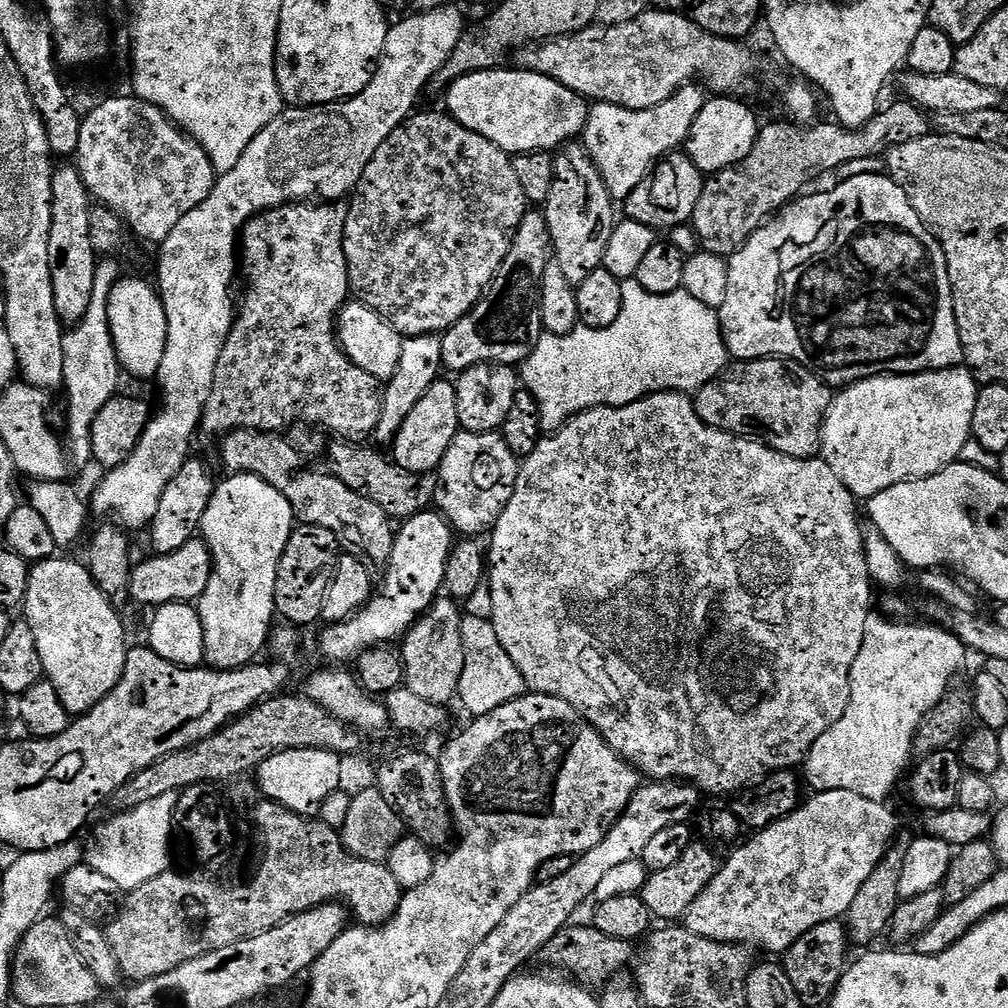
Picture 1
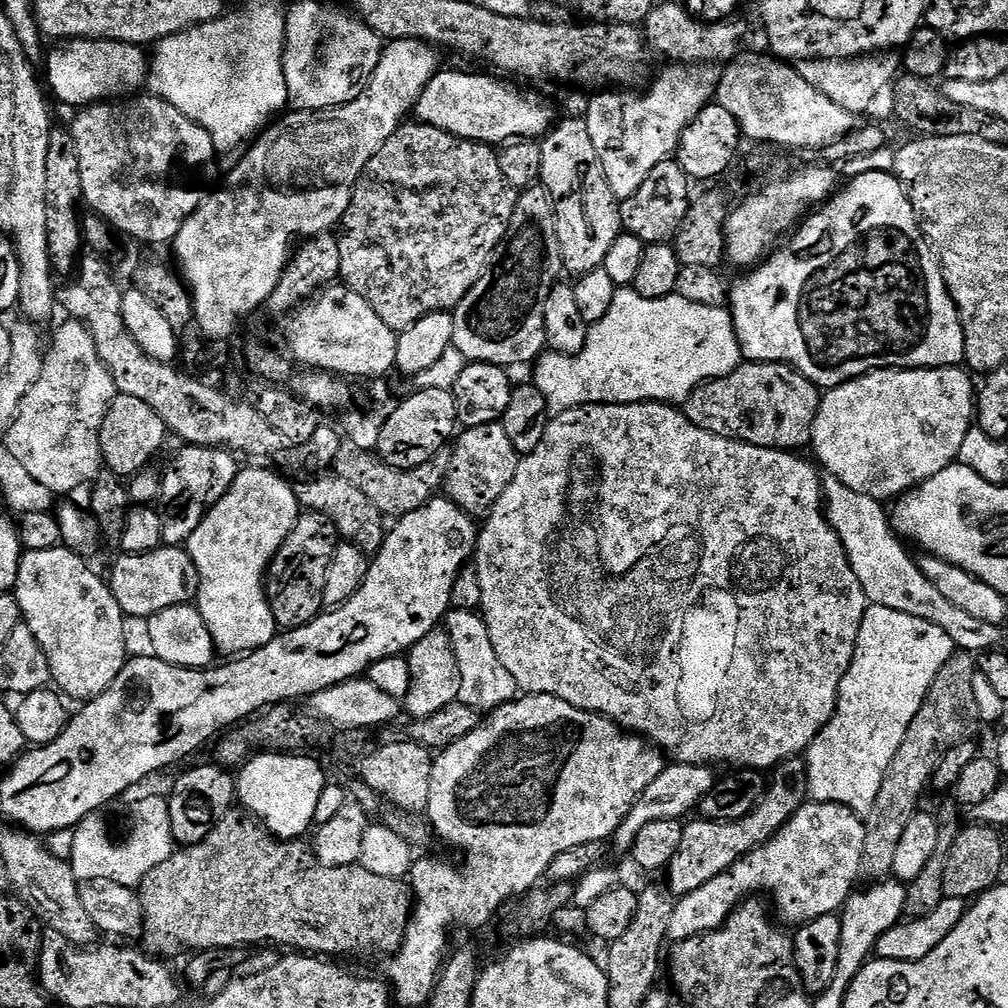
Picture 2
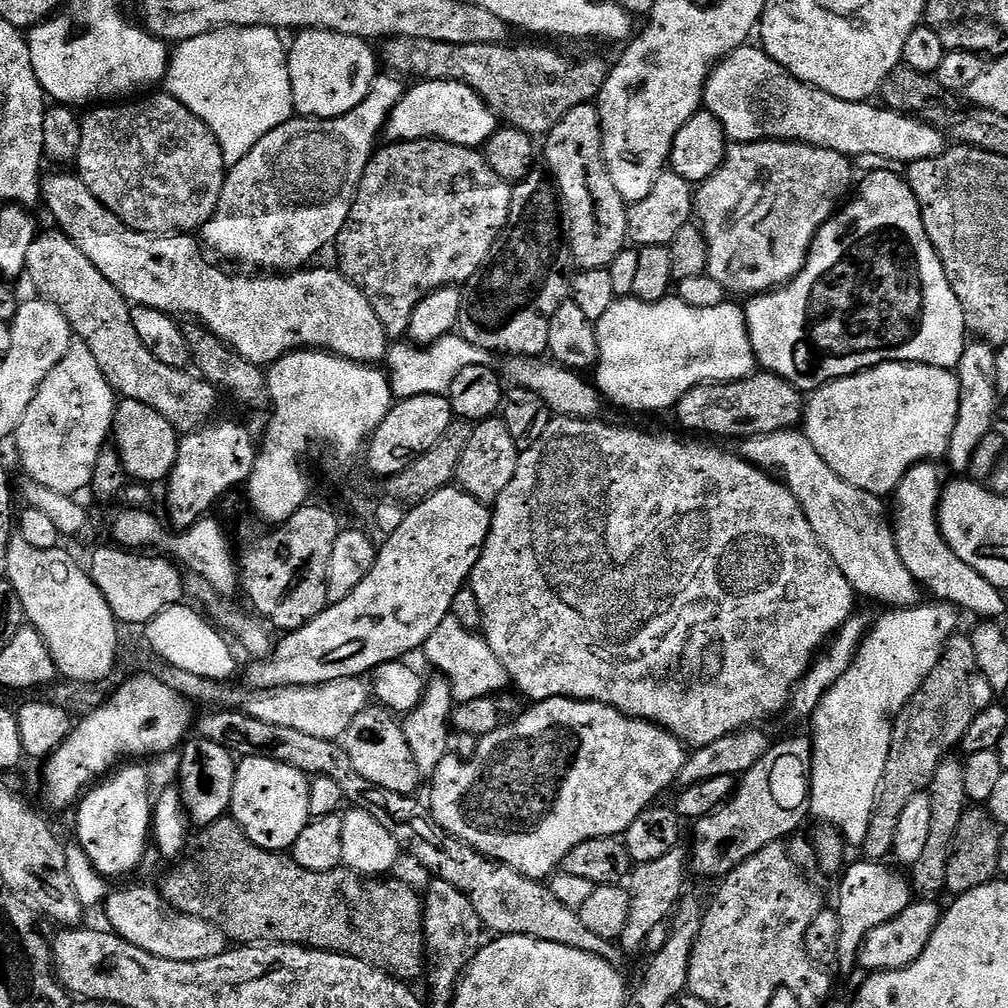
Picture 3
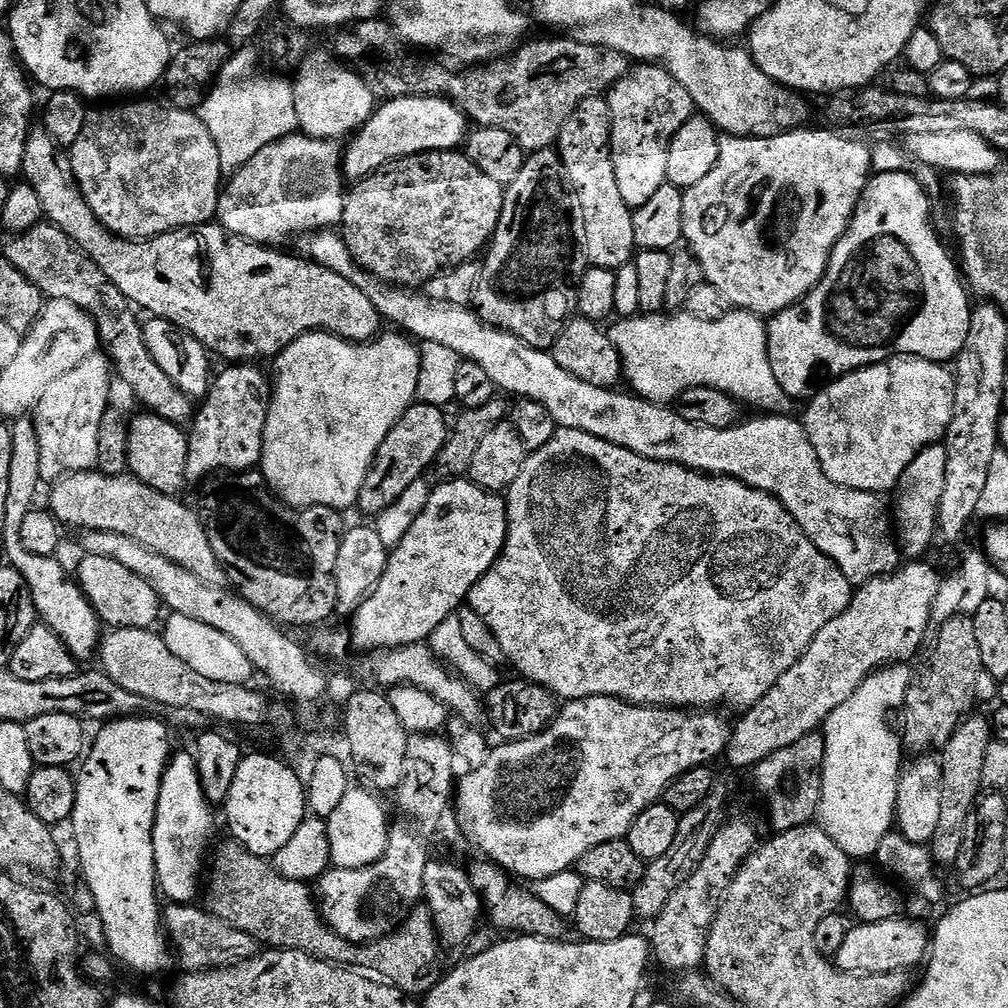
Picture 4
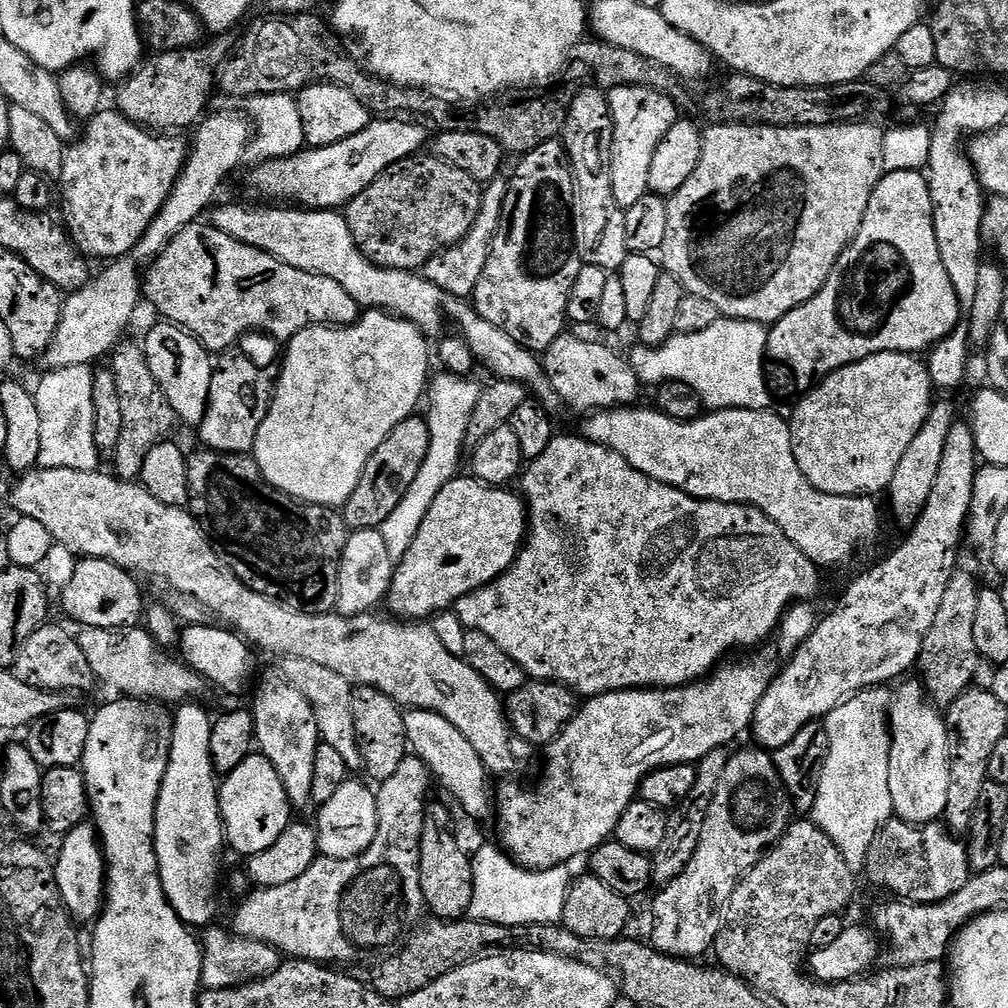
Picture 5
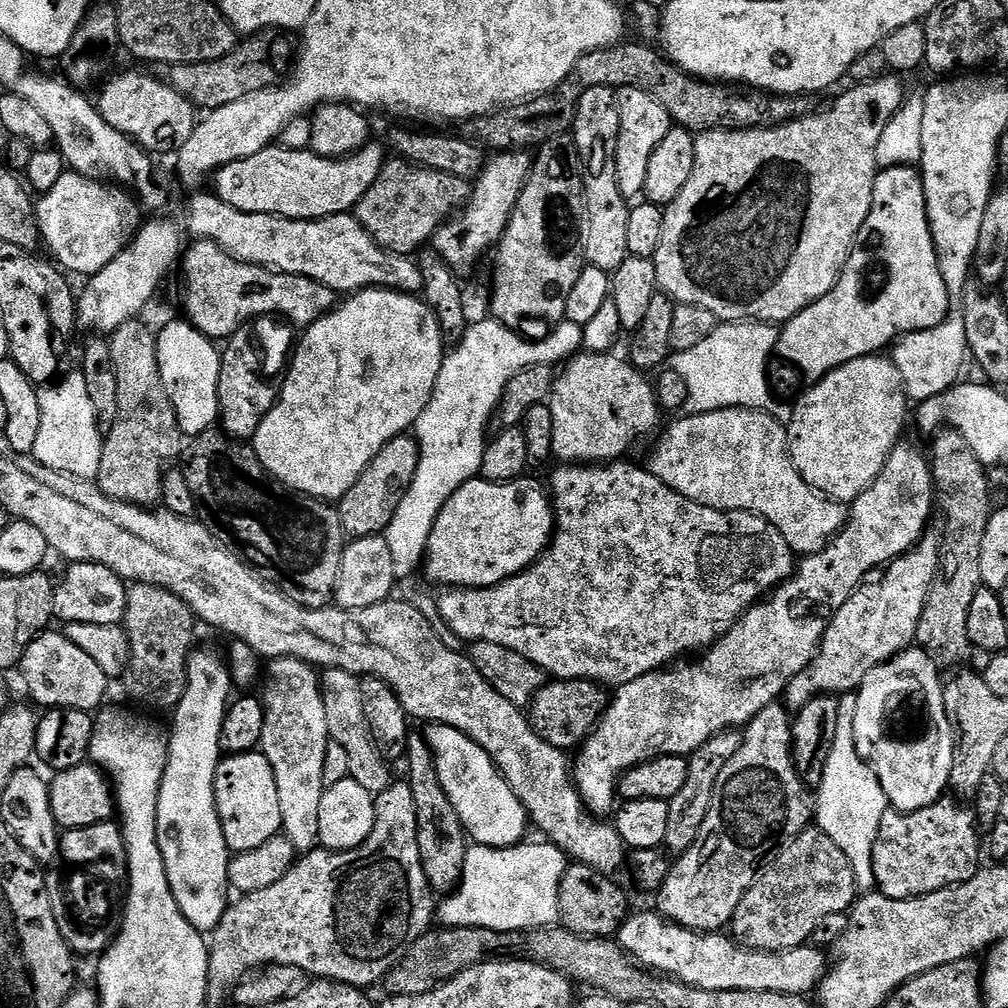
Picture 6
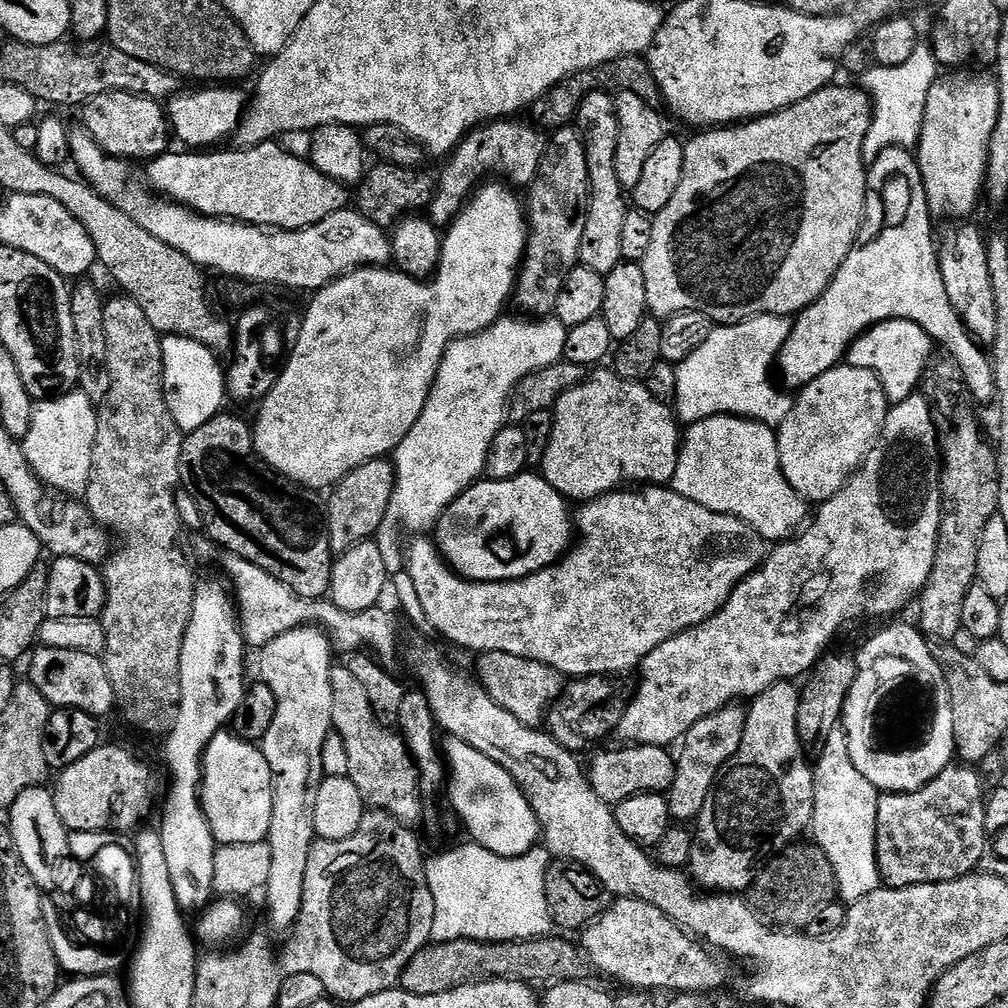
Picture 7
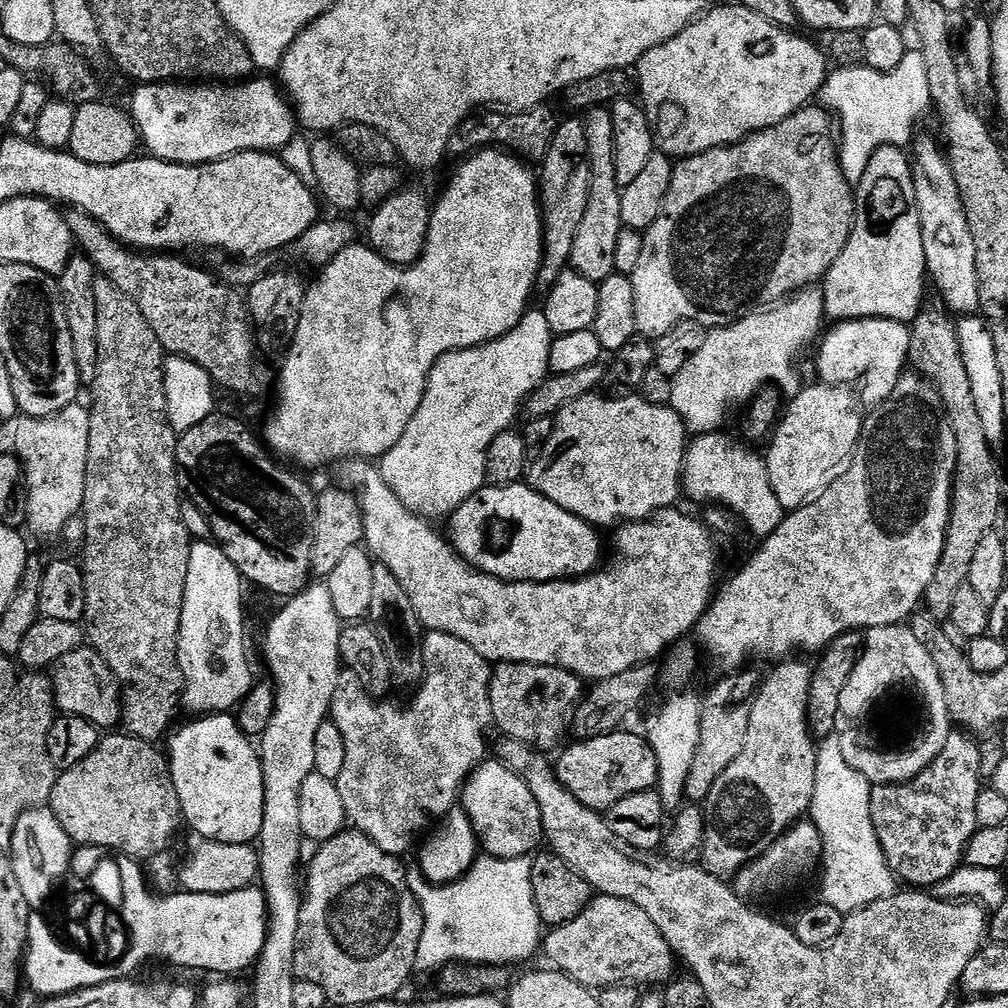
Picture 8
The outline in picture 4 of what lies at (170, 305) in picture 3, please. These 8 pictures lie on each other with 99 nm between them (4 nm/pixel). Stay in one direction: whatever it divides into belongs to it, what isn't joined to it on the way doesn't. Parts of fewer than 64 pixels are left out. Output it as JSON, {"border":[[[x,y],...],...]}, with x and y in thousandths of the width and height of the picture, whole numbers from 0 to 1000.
{"border":[[[43,125],[29,130],[20,171],[23,182],[29,183],[38,191],[44,218],[72,238],[125,295],[128,303],[139,308],[144,306],[148,314],[164,317],[185,327],[207,350],[214,352],[215,349],[222,359],[254,359],[257,353],[273,355],[303,329],[327,329],[340,337],[364,339],[374,336],[378,328],[379,318],[375,308],[371,308],[371,300],[367,300],[367,296],[363,296],[351,280],[343,280],[339,272],[331,272],[331,268],[321,266],[311,258],[294,252],[285,254],[282,250],[274,250],[278,248],[273,245],[253,242],[234,234],[224,229],[217,220],[175,226],[152,238],[126,238],[115,234],[108,226],[101,224],[93,208],[89,208],[77,185],[77,177],[73,177],[70,154],[60,147],[54,137],[50,137]]]}

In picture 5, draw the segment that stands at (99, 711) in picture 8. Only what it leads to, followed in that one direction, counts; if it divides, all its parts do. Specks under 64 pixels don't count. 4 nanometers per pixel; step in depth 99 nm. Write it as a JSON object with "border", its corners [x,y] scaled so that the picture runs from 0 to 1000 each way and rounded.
{"border":[[[46,617],[41,623],[34,625],[30,633],[26,633],[10,666],[19,676],[42,685],[82,688],[81,687],[93,679],[89,657],[85,657],[85,649],[81,649],[78,634],[72,628],[70,631],[65,624],[52,618]]]}

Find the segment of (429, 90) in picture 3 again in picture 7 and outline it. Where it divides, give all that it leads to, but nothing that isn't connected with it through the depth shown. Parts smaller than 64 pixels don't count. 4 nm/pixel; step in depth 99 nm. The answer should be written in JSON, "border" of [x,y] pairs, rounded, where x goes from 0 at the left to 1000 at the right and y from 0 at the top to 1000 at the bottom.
{"border":[[[267,141],[251,147],[234,147],[230,151],[222,149],[168,149],[156,155],[146,164],[145,179],[158,193],[183,205],[197,210],[199,214],[216,214],[227,218],[238,218],[242,222],[254,222],[257,226],[283,226],[291,230],[304,224],[312,224],[327,212],[346,205],[347,190],[342,184],[323,177],[306,159],[289,155],[285,146]]]}

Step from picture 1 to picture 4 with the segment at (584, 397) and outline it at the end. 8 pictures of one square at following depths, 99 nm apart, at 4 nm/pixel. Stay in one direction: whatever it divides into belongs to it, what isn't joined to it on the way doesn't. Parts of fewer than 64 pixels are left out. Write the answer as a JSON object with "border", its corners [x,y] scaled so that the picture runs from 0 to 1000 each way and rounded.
{"border":[[[675,308],[660,313],[632,312],[626,315],[612,316],[610,319],[612,321],[605,325],[605,336],[615,352],[618,376],[621,381],[623,377],[622,384],[638,397],[662,402],[683,385],[700,383],[716,387],[735,402],[747,401],[748,404],[754,405],[750,407],[758,411],[782,411],[787,408],[787,394],[780,392],[776,383],[772,383],[772,375],[768,375],[768,367],[764,363],[762,326],[759,318],[747,310],[723,308],[711,317],[693,317],[683,309]]]}

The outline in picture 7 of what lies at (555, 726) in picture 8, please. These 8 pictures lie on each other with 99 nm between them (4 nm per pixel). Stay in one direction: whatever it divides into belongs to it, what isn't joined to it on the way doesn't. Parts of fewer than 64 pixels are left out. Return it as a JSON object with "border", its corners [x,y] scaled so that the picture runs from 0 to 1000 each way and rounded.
{"border":[[[478,647],[471,652],[471,674],[476,682],[486,688],[486,692],[498,704],[504,704],[527,722],[539,719],[542,707],[560,685],[562,673],[554,665],[542,661],[538,657],[530,657],[526,653],[514,653],[514,649],[498,649],[497,647]]]}

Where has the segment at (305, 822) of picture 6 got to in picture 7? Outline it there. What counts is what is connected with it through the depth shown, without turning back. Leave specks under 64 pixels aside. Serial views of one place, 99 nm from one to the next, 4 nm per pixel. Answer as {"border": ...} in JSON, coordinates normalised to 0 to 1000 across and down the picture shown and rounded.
{"border":[[[316,621],[293,623],[268,637],[257,648],[258,671],[261,678],[272,685],[274,707],[268,724],[260,736],[264,756],[270,765],[272,812],[264,836],[268,839],[268,871],[266,913],[276,924],[285,926],[294,916],[300,895],[300,879],[304,875],[304,855],[310,838],[313,836],[312,796],[321,773],[319,740],[330,725],[329,664],[331,644],[324,627]]]}

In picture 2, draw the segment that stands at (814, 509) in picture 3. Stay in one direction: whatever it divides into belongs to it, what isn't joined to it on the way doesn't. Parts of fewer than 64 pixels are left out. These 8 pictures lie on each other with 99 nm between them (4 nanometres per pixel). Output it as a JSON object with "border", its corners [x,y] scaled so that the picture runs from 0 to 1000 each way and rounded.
{"border":[[[823,471],[816,473],[815,495],[819,501],[821,520],[831,530],[843,562],[847,569],[851,569],[851,577],[855,577],[855,585],[862,599],[879,601],[879,605],[895,605],[895,609],[927,617],[927,621],[938,625],[942,637],[946,637],[954,647],[971,649],[995,640],[992,639],[996,635],[995,622],[958,609],[953,602],[938,594],[926,577],[920,575],[907,552],[897,545],[898,537],[885,524],[882,509],[874,497],[851,490],[851,486],[843,486],[843,482]]]}

